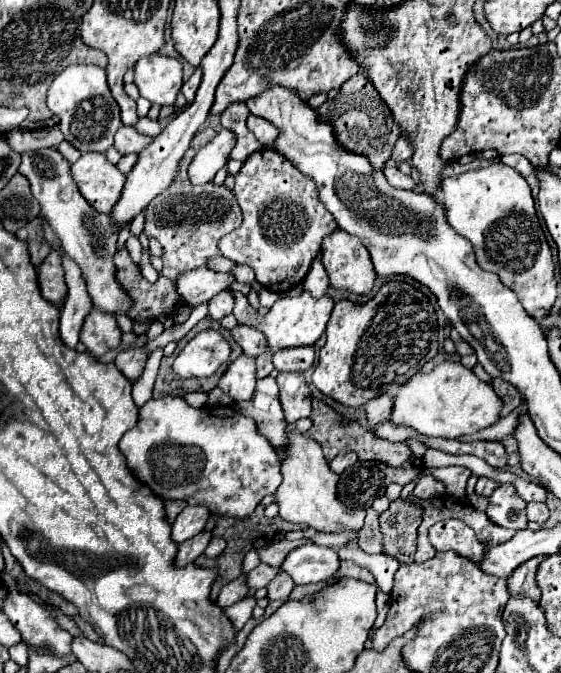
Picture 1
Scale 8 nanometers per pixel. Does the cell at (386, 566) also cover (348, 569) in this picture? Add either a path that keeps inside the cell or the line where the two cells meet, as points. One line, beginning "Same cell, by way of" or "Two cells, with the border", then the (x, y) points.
Two cells, with the border (340, 561), (352, 560), (353, 562), (355, 562), (355, 564), (358, 564), (359, 566), (366, 568), (375, 577), (376, 585)

